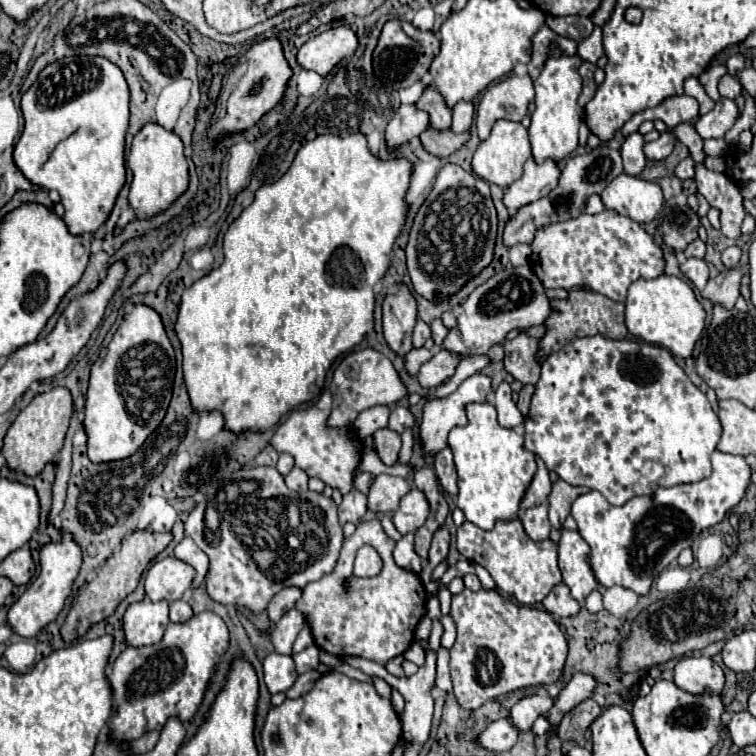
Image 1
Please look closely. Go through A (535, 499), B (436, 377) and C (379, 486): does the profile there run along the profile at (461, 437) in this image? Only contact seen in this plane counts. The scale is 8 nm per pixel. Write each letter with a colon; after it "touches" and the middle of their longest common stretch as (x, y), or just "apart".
A: touches (529, 484)
B: apart
C: apart

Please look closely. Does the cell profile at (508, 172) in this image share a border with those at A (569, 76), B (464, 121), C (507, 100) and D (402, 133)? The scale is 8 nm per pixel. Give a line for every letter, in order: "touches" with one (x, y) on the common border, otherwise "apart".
A: touches (529, 141)
B: apart
C: touches (500, 120)
D: apart

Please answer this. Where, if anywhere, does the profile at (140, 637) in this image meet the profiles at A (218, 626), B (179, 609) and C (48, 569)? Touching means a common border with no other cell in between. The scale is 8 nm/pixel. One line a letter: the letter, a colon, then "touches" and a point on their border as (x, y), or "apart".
A: touches (151, 644)
B: touches (168, 612)
C: apart

